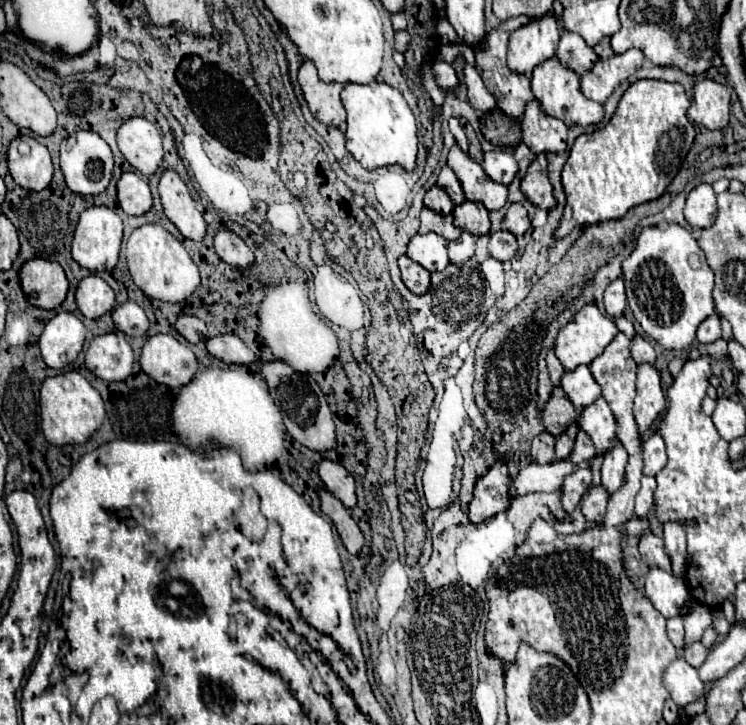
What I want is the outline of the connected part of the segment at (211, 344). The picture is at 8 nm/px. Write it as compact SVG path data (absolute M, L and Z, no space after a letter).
M220 334L220 336L208 338L206 350L212 356L216 356L224 362L230 362L230 364L250 364L256 360L254 352L248 350L248 346L234 334Z

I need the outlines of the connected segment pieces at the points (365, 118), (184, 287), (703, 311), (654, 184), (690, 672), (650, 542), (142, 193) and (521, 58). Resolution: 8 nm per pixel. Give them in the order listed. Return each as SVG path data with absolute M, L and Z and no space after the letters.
M370 82L366 86L362 84L346 84L342 90L342 104L348 112L348 128L346 128L346 150L366 168L366 170L376 170L382 166L392 166L398 164L402 166L406 172L414 172L416 170L416 154L418 154L418 124L416 118L410 110L410 106L406 104L406 100L402 98L402 94L384 84L384 82Z
M144 224L132 232L126 244L128 270L134 284L150 298L164 302L182 302L200 284L200 274L184 246L162 226Z
M662 224L662 226L650 226L642 228L636 248L632 254L622 262L622 276L626 284L626 298L628 306L634 314L634 318L640 322L642 330L652 336L656 342L660 342L666 350L686 350L692 346L696 338L698 326L716 310L714 308L714 274L706 264L704 252L700 250L694 236L682 228L680 224Z
M636 80L634 84L630 84L628 90L622 94L612 120L592 134L578 136L570 150L570 158L562 170L562 186L568 202L562 216L562 224L556 230L556 238L570 234L574 226L588 226L602 220L622 218L632 206L656 200L672 182L692 146L694 126L686 116L688 108L690 98L686 96L682 84L646 80Z
M684 658L670 662L664 670L662 680L678 706L686 706L704 694L704 684L698 678L698 670L684 662Z
M644 534L640 538L640 554L646 566L650 568L662 568L666 572L672 572L672 562L670 556L664 550L664 540L654 536L654 534Z
M124 172L116 184L118 204L126 214L140 216L152 208L152 194L148 184L134 172Z
M548 12L540 18L532 18L510 34L508 68L518 74L530 74L534 66L554 56L558 38L560 30L556 14Z

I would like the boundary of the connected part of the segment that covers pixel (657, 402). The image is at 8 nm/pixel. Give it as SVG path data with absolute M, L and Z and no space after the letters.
M652 364L638 366L636 398L634 398L634 418L640 432L648 432L656 416L666 408L664 392L660 388L660 374Z

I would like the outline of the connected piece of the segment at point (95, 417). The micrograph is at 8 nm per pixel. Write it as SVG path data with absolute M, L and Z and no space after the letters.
M62 372L58 376L46 378L40 388L40 416L42 432L52 444L82 444L86 442L104 420L104 402L100 394L88 384L88 380L78 372Z

